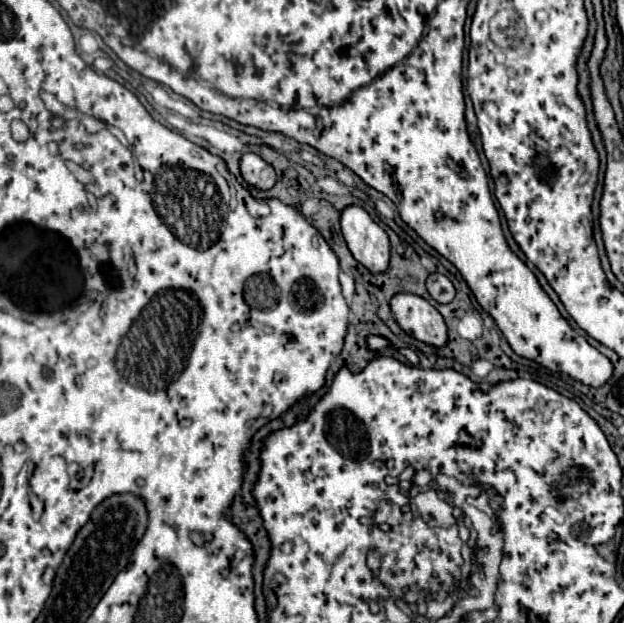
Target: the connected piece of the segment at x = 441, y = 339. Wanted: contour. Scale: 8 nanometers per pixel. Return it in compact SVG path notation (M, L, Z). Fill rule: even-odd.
M397 293L391 299L391 311L401 329L433 347L447 345L447 325L441 313L423 297L411 293Z

